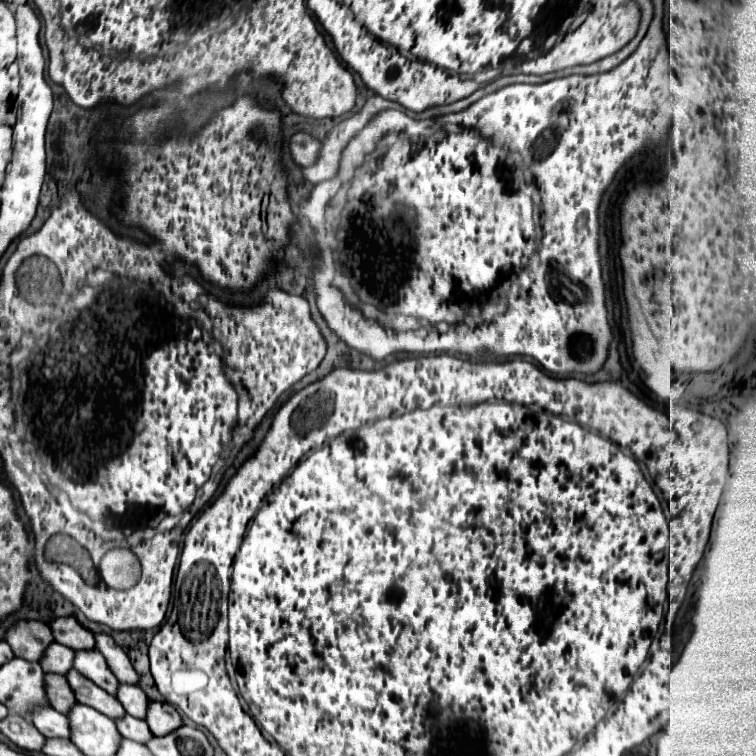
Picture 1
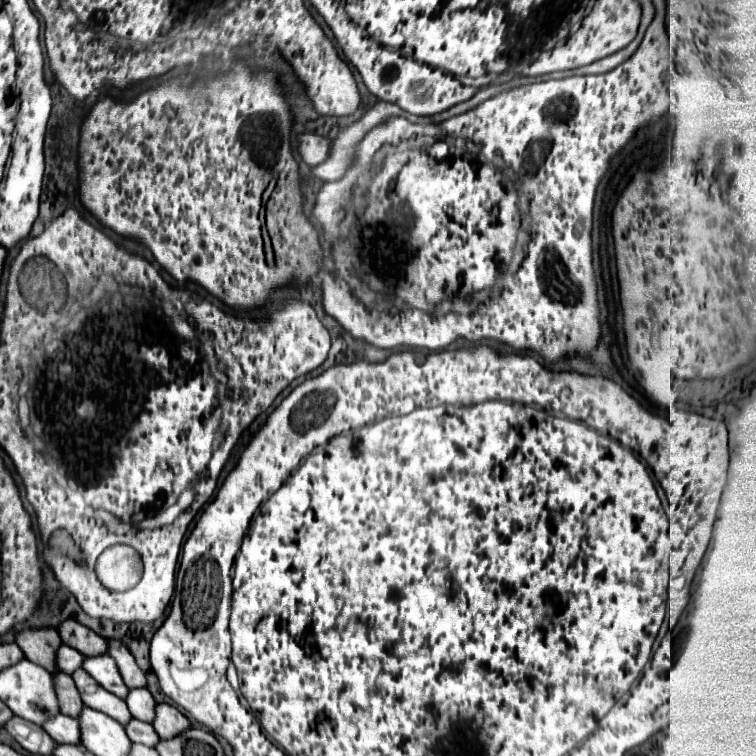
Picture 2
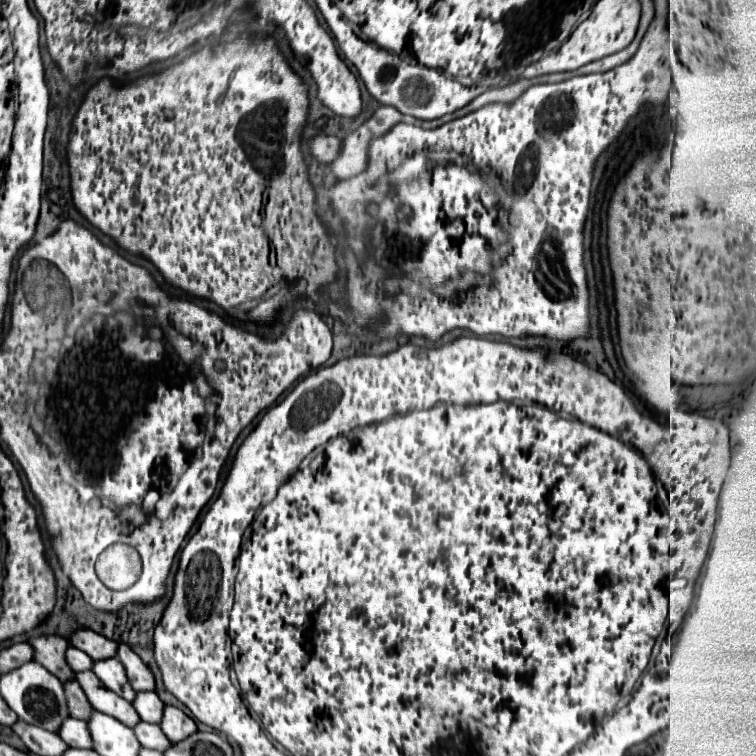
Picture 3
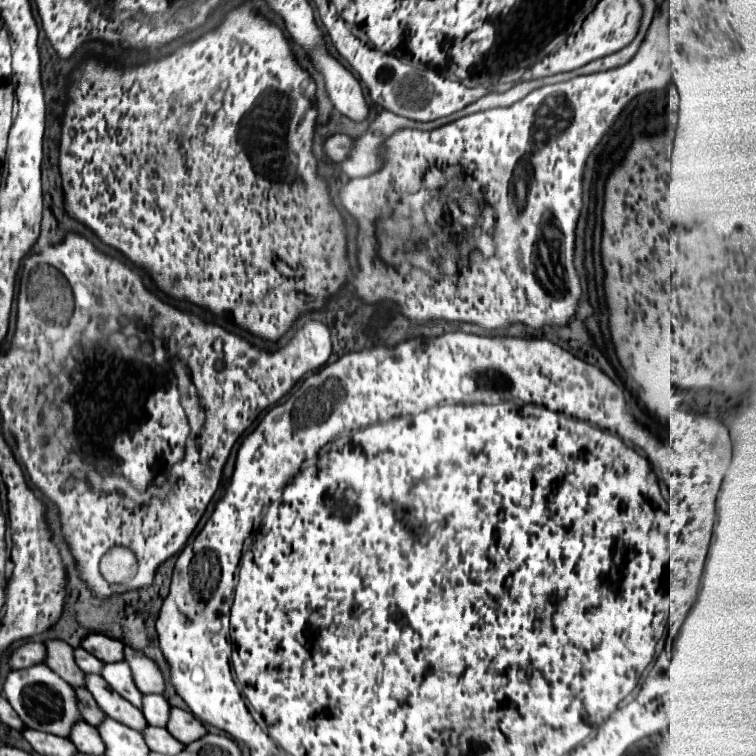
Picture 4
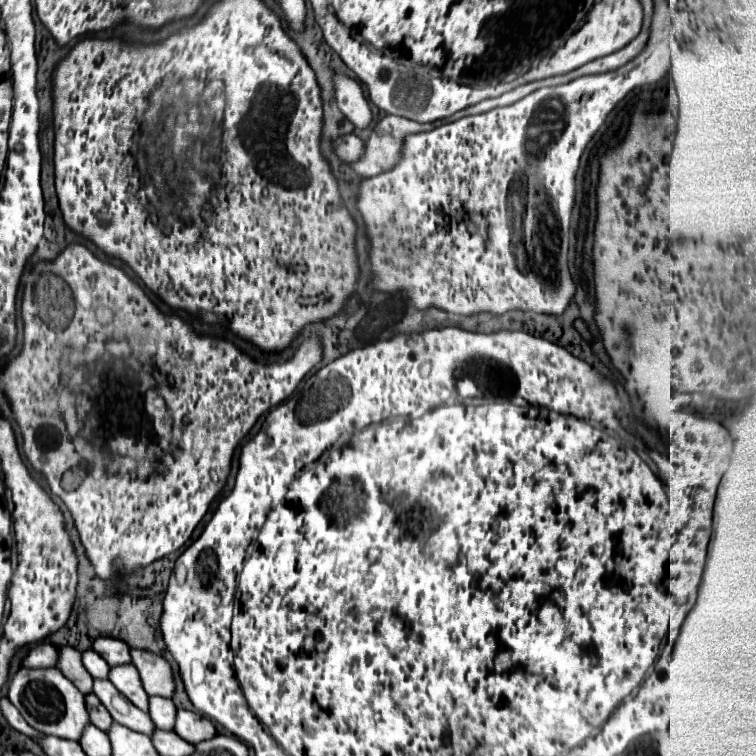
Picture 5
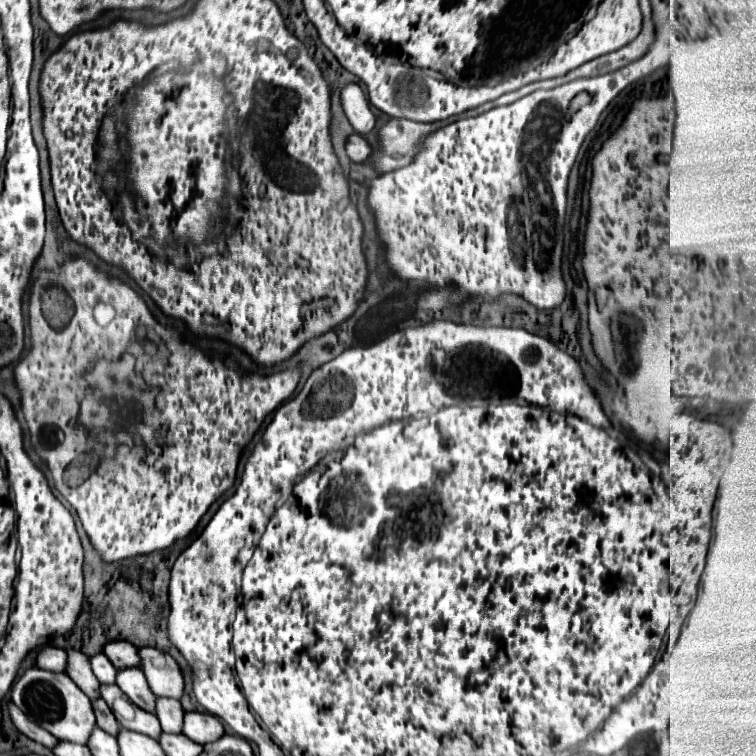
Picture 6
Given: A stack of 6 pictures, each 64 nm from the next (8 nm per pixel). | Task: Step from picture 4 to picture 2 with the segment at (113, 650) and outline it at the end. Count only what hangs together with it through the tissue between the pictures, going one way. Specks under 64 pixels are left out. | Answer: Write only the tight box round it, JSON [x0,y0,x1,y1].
[58,618,106,656]

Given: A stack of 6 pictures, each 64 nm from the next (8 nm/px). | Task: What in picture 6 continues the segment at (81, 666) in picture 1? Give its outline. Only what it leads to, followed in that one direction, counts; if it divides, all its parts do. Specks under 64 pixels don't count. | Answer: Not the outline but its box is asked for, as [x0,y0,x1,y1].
[116,668,156,712]

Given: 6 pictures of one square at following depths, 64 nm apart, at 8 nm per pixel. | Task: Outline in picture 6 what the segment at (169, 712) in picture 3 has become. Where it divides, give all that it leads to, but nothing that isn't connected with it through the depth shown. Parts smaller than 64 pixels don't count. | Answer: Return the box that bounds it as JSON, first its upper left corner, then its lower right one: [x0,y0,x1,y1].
[182,712,224,744]

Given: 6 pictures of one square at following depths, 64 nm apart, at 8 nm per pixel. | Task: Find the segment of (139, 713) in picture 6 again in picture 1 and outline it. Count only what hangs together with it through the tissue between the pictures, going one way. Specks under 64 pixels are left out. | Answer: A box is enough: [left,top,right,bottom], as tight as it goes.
[66,670,126,720]

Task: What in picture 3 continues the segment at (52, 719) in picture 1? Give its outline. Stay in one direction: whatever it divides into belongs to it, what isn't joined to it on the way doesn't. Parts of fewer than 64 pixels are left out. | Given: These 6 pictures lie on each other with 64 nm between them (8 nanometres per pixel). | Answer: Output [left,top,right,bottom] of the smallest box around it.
[58,718,92,748]

